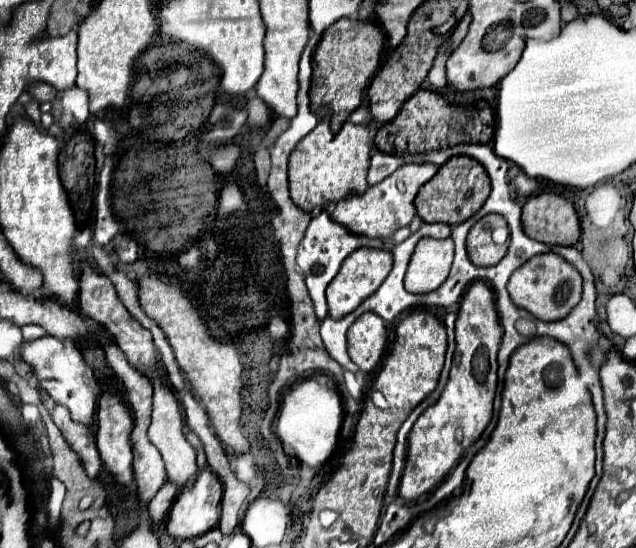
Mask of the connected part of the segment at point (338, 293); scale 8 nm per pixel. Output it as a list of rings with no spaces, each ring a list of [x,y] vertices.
[[[358,248],[354,250],[344,262],[340,272],[336,274],[336,278],[328,284],[326,288],[326,300],[328,300],[328,316],[332,318],[342,318],[346,316],[350,310],[358,308],[358,304],[368,298],[370,294],[374,294],[378,290],[378,286],[386,280],[386,276],[390,274],[394,264],[392,252],[390,250],[374,250],[374,248]]]

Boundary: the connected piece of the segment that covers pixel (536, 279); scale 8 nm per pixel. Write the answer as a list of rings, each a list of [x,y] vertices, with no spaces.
[[[554,252],[536,254],[510,276],[508,292],[512,302],[528,310],[532,316],[544,322],[560,320],[560,318],[566,318],[572,312],[572,308],[578,304],[582,296],[582,276],[574,268],[574,264],[570,264],[568,260],[562,260],[562,256]]]

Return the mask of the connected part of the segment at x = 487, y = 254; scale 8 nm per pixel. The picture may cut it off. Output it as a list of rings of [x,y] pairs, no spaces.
[[[486,214],[470,228],[466,250],[468,250],[468,258],[476,266],[494,266],[508,252],[508,240],[504,244],[496,244],[492,240],[492,230],[502,226],[508,226],[508,224],[500,214]]]

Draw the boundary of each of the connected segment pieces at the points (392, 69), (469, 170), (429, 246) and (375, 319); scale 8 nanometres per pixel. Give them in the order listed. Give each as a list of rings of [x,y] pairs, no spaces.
[[[416,10],[410,24],[408,24],[406,38],[402,40],[400,46],[396,46],[390,52],[384,66],[376,72],[376,76],[368,88],[368,98],[370,98],[370,112],[380,124],[390,122],[398,114],[404,100],[410,98],[420,88],[422,80],[428,76],[432,62],[436,58],[438,46],[446,40],[446,34],[434,32],[434,28],[438,26],[438,18],[440,18],[440,12],[438,14],[424,14],[424,10]]]
[[[454,156],[444,166],[440,166],[438,174],[430,182],[426,182],[420,188],[420,192],[416,196],[418,216],[424,222],[460,224],[482,208],[488,194],[490,194],[490,180],[488,180],[484,166],[480,162],[476,162],[474,158]]]
[[[422,238],[412,254],[404,286],[408,292],[426,294],[436,290],[448,276],[454,258],[452,238]]]
[[[374,312],[362,314],[348,328],[348,354],[362,372],[370,372],[380,362],[384,344],[386,344],[384,320]]]

